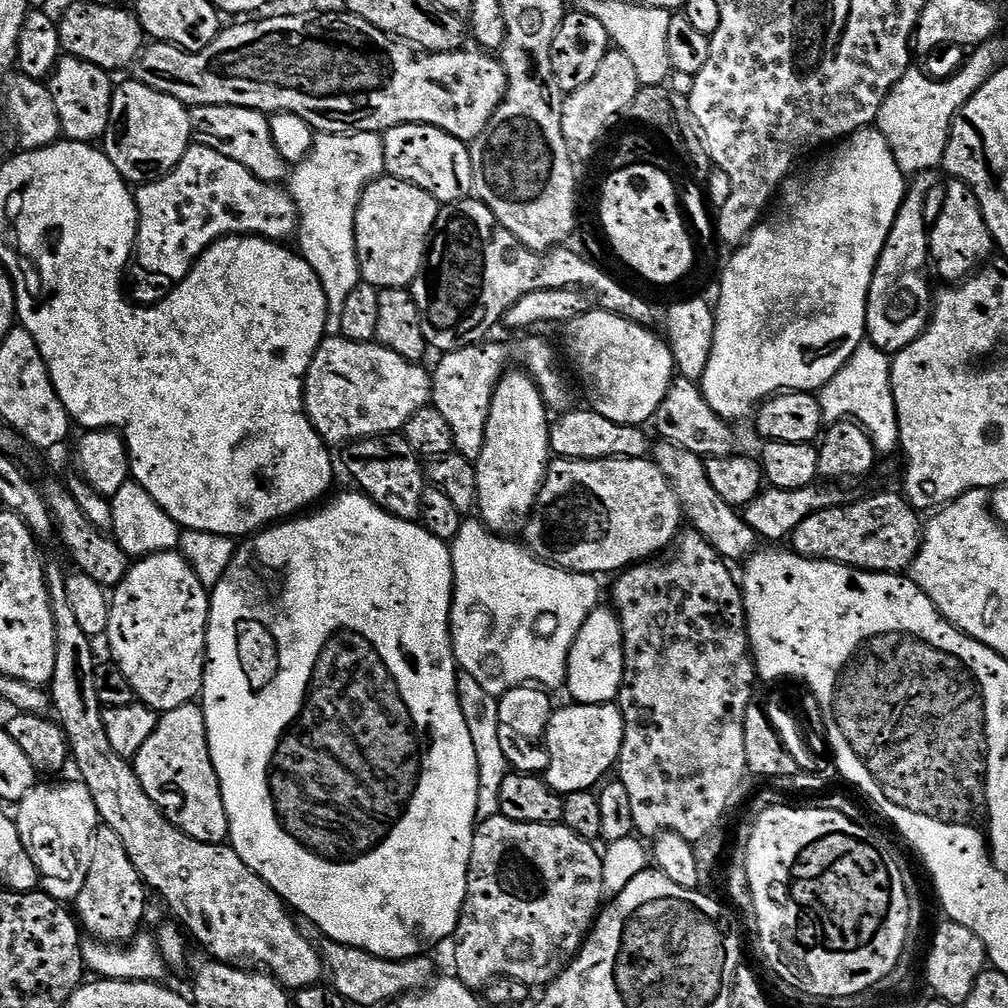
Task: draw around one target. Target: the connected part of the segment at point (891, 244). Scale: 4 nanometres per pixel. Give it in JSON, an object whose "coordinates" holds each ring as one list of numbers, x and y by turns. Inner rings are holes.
{"coordinates":[[921,172,916,180,907,185,904,200,900,203,894,226,886,238,880,260,876,263,876,273,868,288,868,326,867,339,874,347,889,354,901,352,910,342,914,342,924,332,924,325,930,319,930,296,928,284,920,273,920,267,929,255,929,221,924,221,924,207,928,204,928,191,935,186,932,172]]}

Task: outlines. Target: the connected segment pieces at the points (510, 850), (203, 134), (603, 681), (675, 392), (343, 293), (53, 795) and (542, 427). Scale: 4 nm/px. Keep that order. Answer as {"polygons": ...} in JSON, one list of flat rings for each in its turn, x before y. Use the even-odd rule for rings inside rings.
{"polygons":[[[493,814,489,820,479,821,474,846,472,847,472,868,468,871,468,900,464,903,464,915,458,929,456,944,456,969,455,975,470,989,480,990,483,984,491,982,495,976,505,976,509,982,525,984,527,986,547,986,580,955,580,948,587,940,589,932,592,931,596,917,602,911,605,903,604,894,606,887,603,876,603,862,597,845,590,840,584,840,577,833,572,832,565,826,554,824,527,824,526,822,514,822,510,818]],[[202,104,191,109,192,131,199,147,218,150,226,158,250,169,265,182,285,179,286,161,276,147,273,129,268,129,269,117,254,108,239,108,233,104]],[[597,606,586,618,568,655,566,692,578,704,611,704,624,687,624,632,611,607]],[[673,379,662,406,658,406,654,417,656,432,661,441,678,446,701,458,723,458,733,455,736,436,732,433,733,425,723,420,706,402,701,385,694,380]],[[334,132,334,134,324,134,322,136,317,135,315,137,314,143,312,145,311,151,304,157,303,160,299,161,293,168,295,168,293,174,291,171,288,183,290,182,290,186,288,186,289,195,297,204,297,213,298,213,298,237,300,236,300,254,307,261,308,265,311,266,313,270,316,272,316,276,320,280,320,284,323,286,323,292,327,296,328,300,328,310,329,310,329,322,325,328,325,331,330,334,338,334,341,330,341,318,340,312,344,305,346,304,346,300,349,298,352,290,356,289,357,286,362,282,360,279,360,263,357,260,357,246,356,246,356,231,355,231,355,223,356,223,356,210,357,206,360,204,361,194,364,193,365,186,368,183,371,183,374,176,373,173,370,174,366,172,366,168,364,166,364,160,360,157,360,152,358,149,353,148,351,145,353,140,349,135,339,134]],[[37,783,19,800,14,811,16,827,23,830,28,856,43,877,43,891,61,902,75,901,80,895,90,870,92,841,96,838,96,829,102,824,87,783,79,783]],[[505,371,495,387,492,402,488,408,488,421,485,423,484,445,480,457,474,462,476,470,476,494,478,497,478,516,493,534,516,532,520,523,533,515,538,497,544,487,550,463,550,416,545,400,537,388,535,380,528,372]]]}

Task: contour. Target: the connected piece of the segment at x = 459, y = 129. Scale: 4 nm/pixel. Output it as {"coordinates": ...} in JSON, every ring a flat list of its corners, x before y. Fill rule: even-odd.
{"coordinates":[[442,50,442,53,436,55,414,52,408,59,394,64,394,94,402,94,406,98,406,117,403,119,405,123,432,125,468,144,476,140,504,100,508,79,499,59,490,58,488,56,491,55,487,53,478,50,452,53,448,51,450,50]]}

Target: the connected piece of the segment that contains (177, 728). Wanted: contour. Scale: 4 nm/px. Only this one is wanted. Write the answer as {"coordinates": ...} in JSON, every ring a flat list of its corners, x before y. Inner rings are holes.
{"coordinates":[[199,703,183,704,178,706,178,710,163,713,156,721,154,734,150,734,142,750,138,750,134,767,142,790,181,832,203,844,223,844,228,840,228,815,220,793,218,774,210,758,204,710]]}

